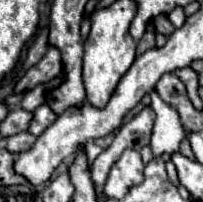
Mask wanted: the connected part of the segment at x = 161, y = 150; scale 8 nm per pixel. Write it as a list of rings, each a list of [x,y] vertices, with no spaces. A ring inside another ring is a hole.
[[[152,90],[152,110],[156,112],[156,122],[154,122],[154,130],[152,130],[152,140],[150,140],[150,148],[154,156],[170,156],[174,152],[178,152],[178,144],[180,140],[186,136],[186,132],[182,130],[178,112],[168,106],[166,102],[162,102],[162,98],[158,98],[158,92]]]

